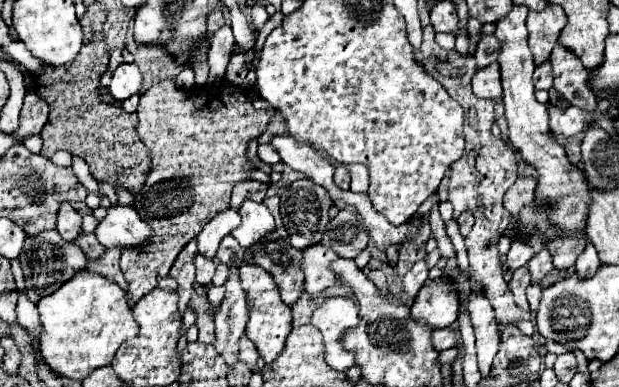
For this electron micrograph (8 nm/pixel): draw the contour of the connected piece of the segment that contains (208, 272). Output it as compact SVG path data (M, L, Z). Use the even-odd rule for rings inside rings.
M196 253L194 257L194 267L196 267L196 281L200 285L210 285L212 277L214 277L214 269L216 269L216 263L202 257L200 253Z

